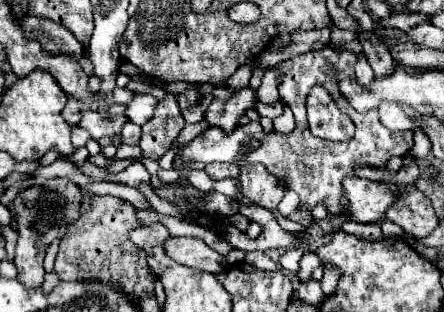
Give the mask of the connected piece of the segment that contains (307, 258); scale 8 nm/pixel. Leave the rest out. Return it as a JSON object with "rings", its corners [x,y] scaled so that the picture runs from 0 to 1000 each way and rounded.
{"rings":[[[689,811],[685,824],[680,824],[680,837],[676,837],[676,875],[671,875],[671,888],[680,894],[680,901],[694,901],[698,888],[703,888],[703,869],[712,862],[712,856],[721,856],[725,843],[721,843],[721,824],[712,824],[712,811]]]}

